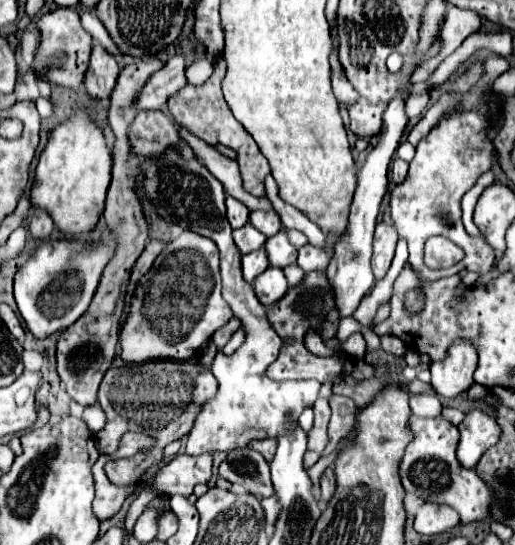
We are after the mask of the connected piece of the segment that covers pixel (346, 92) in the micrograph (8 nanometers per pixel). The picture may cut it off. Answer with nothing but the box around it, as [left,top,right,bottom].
[330,49,358,107]

